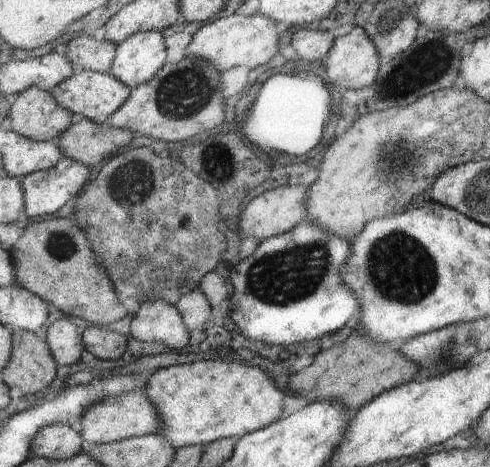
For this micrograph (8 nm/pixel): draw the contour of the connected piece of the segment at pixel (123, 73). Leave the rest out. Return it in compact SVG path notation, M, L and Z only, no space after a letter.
M160 30L134 34L117 44L115 62L109 72L131 90L152 81L167 63L165 41Z

